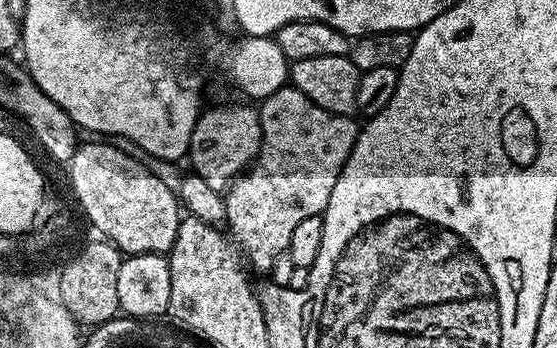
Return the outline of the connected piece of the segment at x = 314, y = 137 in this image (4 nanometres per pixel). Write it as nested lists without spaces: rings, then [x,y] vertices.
[[[289,84],[282,86],[281,90],[275,92],[270,98],[264,99],[260,103],[259,113],[261,116],[261,151],[257,153],[253,165],[244,174],[239,174],[233,179],[232,186],[224,191],[223,197],[225,200],[225,222],[227,227],[229,226],[230,232],[233,233],[234,240],[241,245],[243,253],[249,254],[255,269],[269,272],[275,258],[280,253],[288,251],[291,244],[291,236],[294,234],[296,226],[303,220],[307,220],[307,216],[324,215],[327,204],[331,200],[331,188],[335,188],[335,180],[339,180],[341,170],[347,164],[347,160],[353,151],[353,146],[357,143],[359,126],[358,123],[353,123],[354,119],[352,117],[343,114],[332,114],[323,108],[319,108],[319,104],[311,104],[311,100],[307,100],[307,96],[303,96],[303,92],[293,89],[292,85]]]

